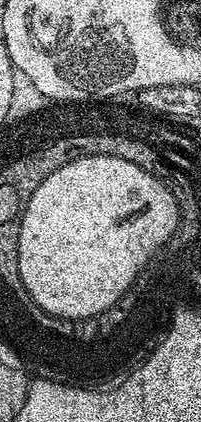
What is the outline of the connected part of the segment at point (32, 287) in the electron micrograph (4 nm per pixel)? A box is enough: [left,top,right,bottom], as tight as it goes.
[17,155,182,317]

